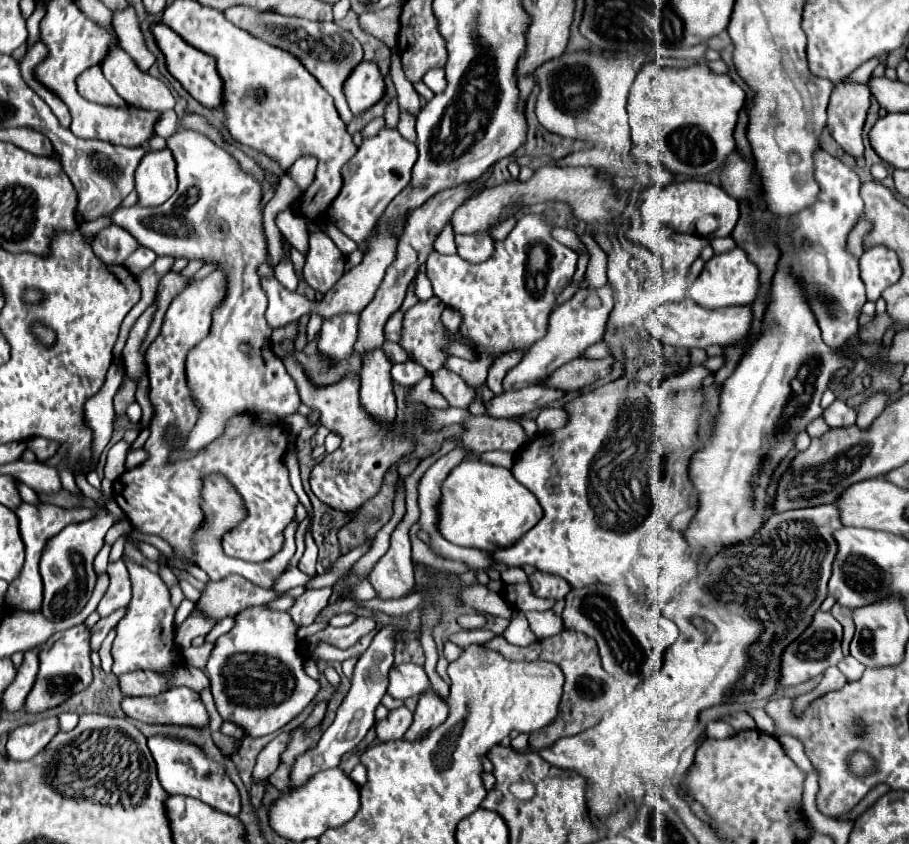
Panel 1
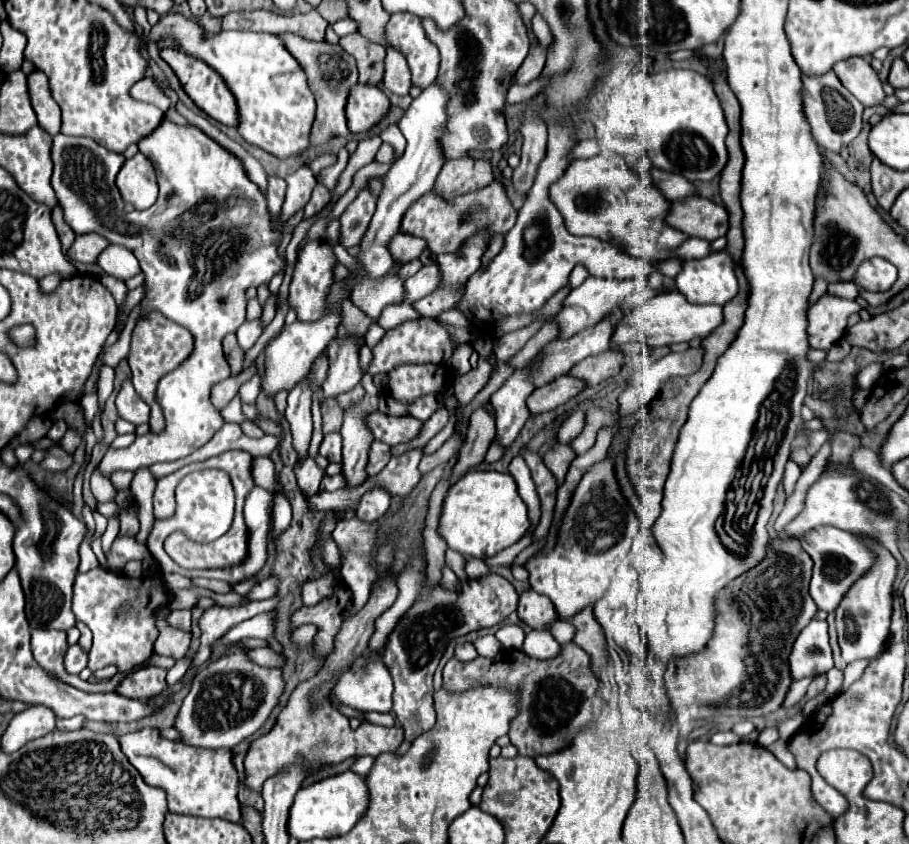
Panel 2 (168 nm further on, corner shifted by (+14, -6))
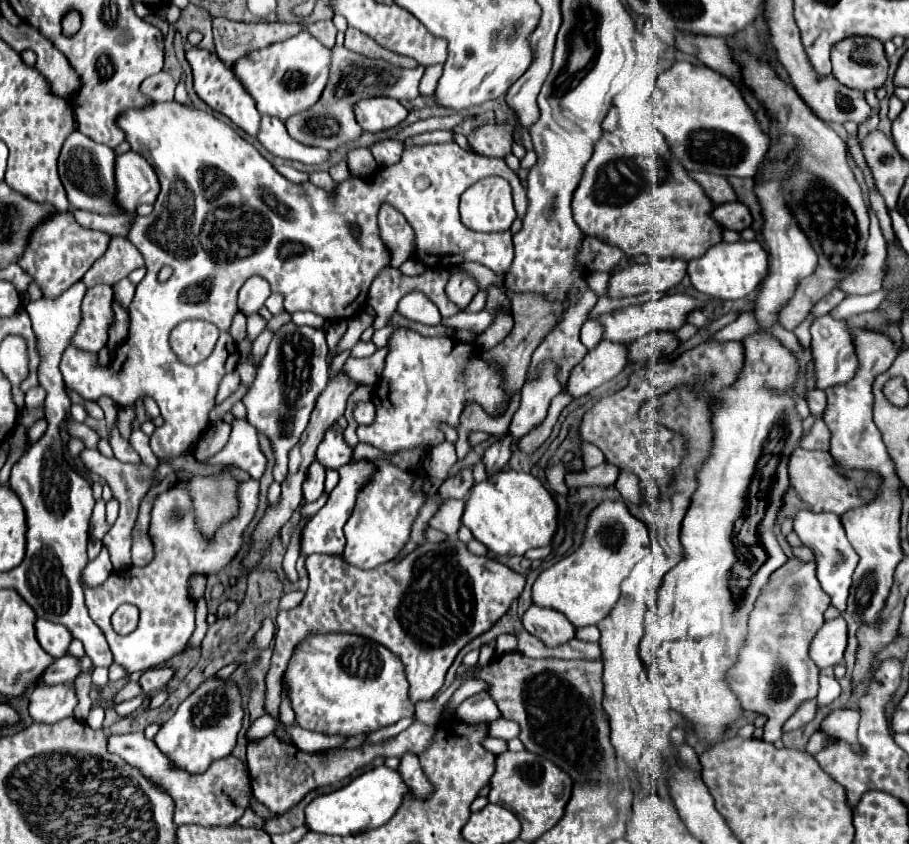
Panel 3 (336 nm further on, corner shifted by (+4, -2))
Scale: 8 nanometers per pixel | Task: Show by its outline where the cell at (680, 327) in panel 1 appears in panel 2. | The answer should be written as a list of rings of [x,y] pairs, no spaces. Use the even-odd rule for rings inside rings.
[[[672,291],[666,295],[658,295],[644,305],[636,307],[630,315],[622,317],[618,323],[612,345],[618,343],[642,343],[648,345],[650,349],[654,347],[664,347],[664,345],[674,345],[674,343],[690,343],[692,339],[704,339],[708,337],[718,325],[722,323],[722,307],[718,305],[692,305],[682,297],[682,293]]]

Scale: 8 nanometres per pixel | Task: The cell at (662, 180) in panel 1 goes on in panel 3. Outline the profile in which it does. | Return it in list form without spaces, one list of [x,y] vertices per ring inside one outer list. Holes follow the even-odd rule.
[[[690,173],[690,175],[702,183],[706,195],[712,197],[712,201],[716,201],[716,205],[736,199],[736,193],[734,193],[734,189],[726,177],[710,175],[710,173]]]

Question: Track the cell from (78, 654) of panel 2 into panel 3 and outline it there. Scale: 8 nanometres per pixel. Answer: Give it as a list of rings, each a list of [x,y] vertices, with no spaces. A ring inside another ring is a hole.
[[[60,657],[54,659],[54,663],[44,669],[44,677],[40,677],[40,685],[56,685],[62,681],[74,681],[78,675],[78,659],[76,657]]]

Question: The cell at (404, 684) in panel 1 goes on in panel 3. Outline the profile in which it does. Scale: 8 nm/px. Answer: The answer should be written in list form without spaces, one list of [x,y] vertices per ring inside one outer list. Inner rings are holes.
[[[310,633],[304,637],[288,661],[282,687],[288,693],[298,725],[314,733],[370,735],[404,717],[414,717],[404,663],[384,645],[360,635]]]

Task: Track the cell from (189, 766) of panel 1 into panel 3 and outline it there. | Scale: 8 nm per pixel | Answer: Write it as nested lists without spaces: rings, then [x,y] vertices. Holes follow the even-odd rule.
[[[128,733],[128,735],[108,735],[108,751],[118,755],[128,765],[136,767],[144,777],[148,777],[158,789],[166,791],[174,801],[174,823],[180,825],[202,825],[202,827],[218,827],[232,825],[242,813],[248,809],[248,775],[244,771],[244,763],[232,755],[214,761],[208,771],[200,775],[190,775],[186,771],[174,769],[168,763],[168,757],[160,753],[154,741],[146,739],[144,733]]]

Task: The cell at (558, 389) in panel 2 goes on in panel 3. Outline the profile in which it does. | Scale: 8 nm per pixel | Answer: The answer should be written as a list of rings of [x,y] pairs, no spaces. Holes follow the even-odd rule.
[[[600,341],[586,357],[572,369],[568,381],[568,393],[578,399],[602,383],[616,377],[628,365],[628,347],[610,341]]]

